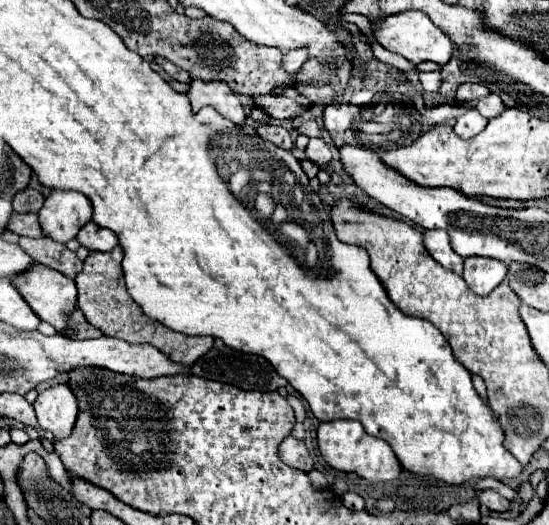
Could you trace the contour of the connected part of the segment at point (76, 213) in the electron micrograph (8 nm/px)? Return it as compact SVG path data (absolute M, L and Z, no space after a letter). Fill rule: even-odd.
M51 191L39 211L39 223L47 237L57 243L75 239L79 229L91 221L91 201L79 191Z

